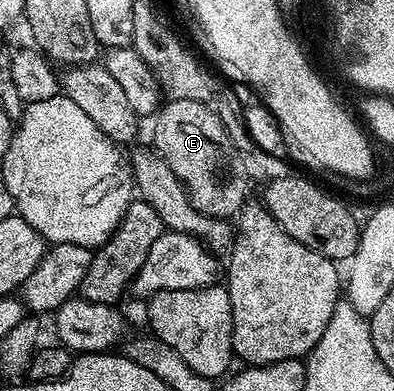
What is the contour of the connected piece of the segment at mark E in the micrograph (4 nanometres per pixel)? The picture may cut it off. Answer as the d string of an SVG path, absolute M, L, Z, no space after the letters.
M174 99L158 110L155 122L152 150L179 177L191 197L191 205L213 219L229 221L240 216L250 198L249 167L245 164L246 156L227 137L216 110L209 103Z

